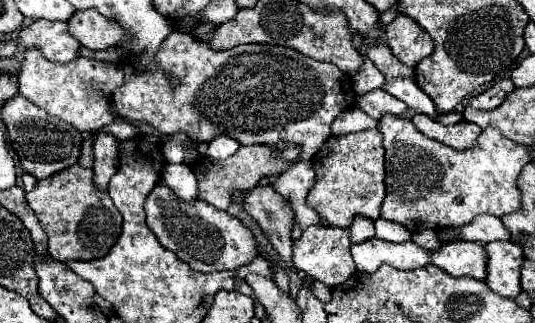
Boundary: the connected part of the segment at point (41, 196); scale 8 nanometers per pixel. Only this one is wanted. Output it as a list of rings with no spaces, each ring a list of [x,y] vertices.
[[[73,165],[37,181],[35,189],[27,193],[27,203],[49,237],[49,255],[57,261],[91,261],[105,257],[121,235],[121,213],[113,205],[109,193],[95,187],[93,169]]]

